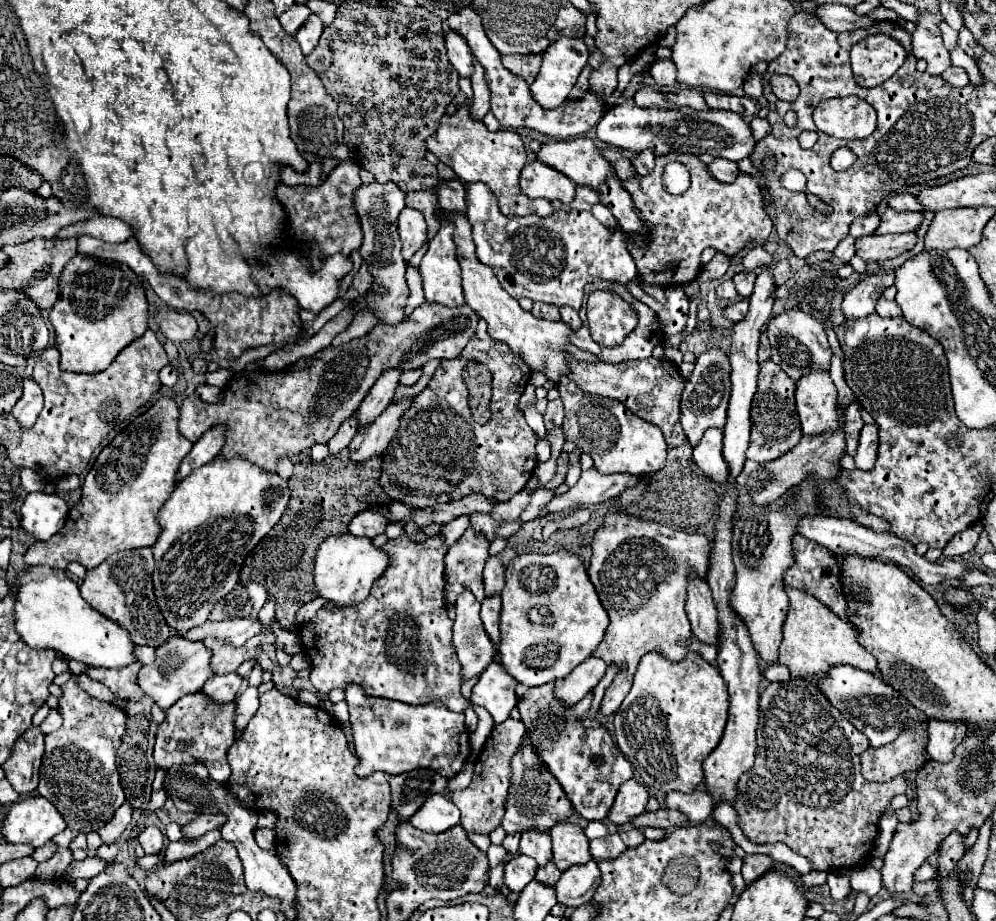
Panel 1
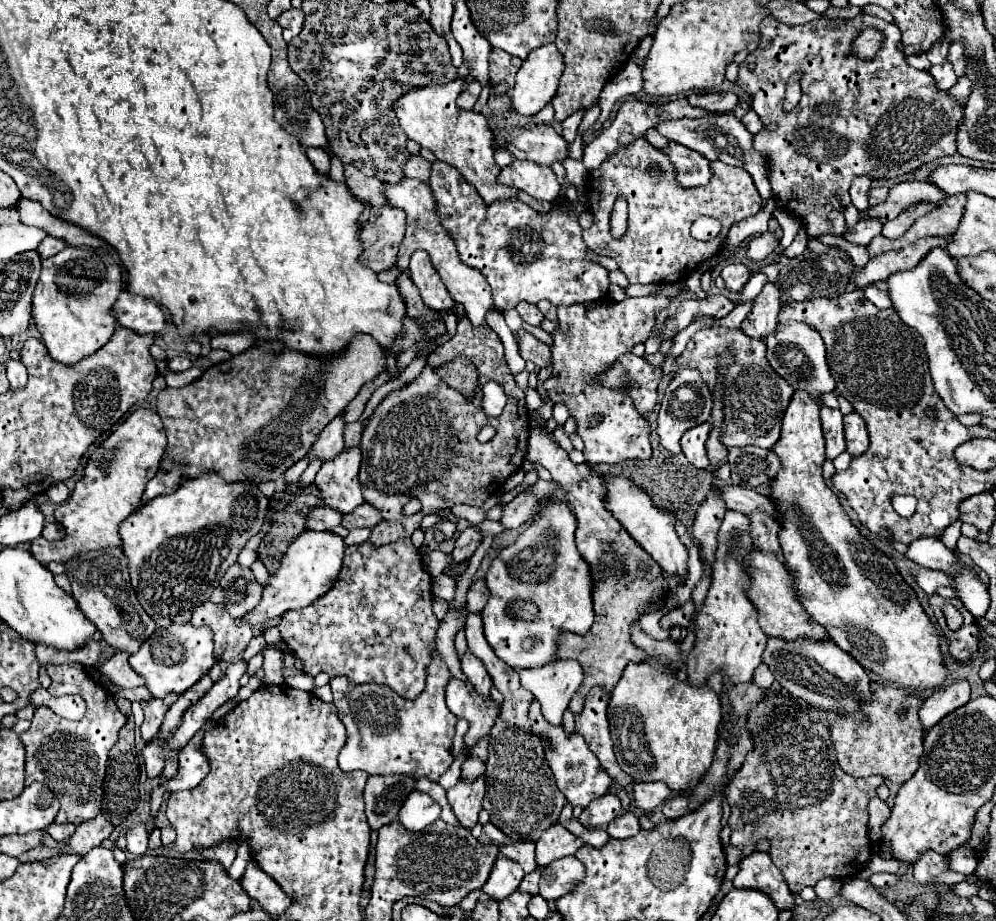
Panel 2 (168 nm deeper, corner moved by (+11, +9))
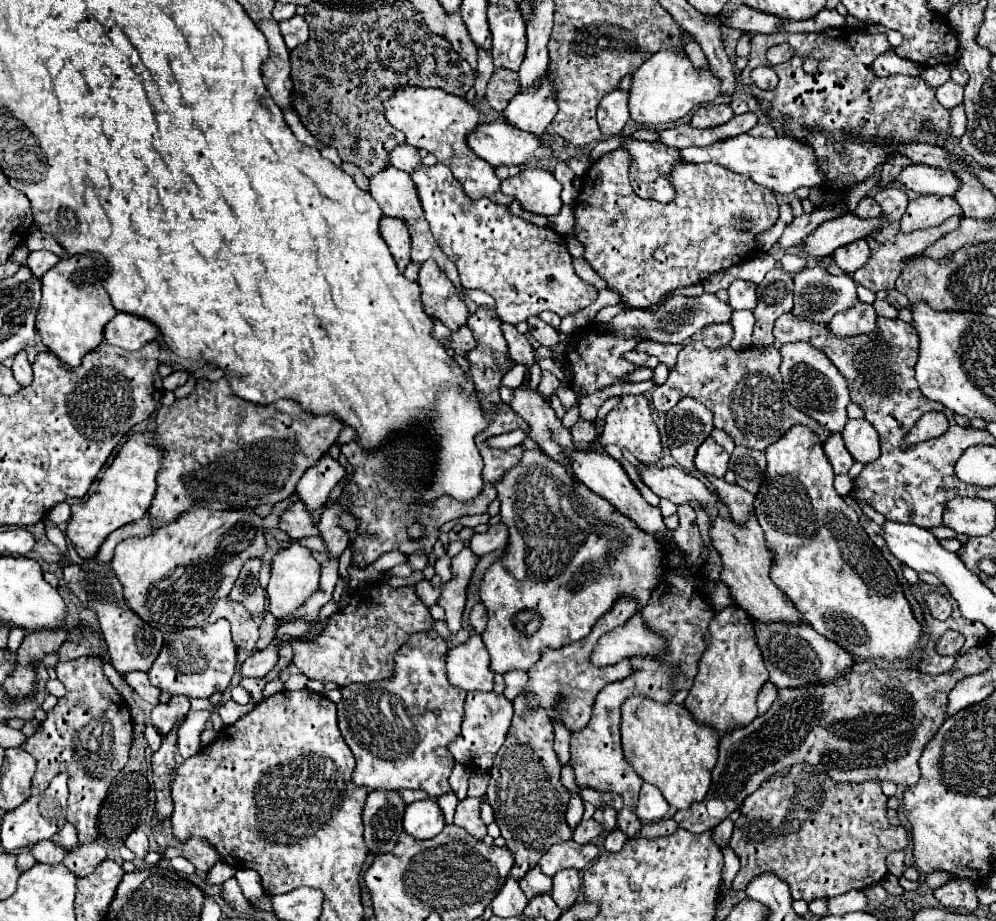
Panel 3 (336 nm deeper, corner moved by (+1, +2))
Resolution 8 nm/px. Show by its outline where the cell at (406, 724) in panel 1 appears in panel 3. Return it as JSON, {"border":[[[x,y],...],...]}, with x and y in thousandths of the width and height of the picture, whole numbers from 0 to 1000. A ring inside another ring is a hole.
{"border":[[[425,686],[413,691],[401,710],[397,710],[397,719],[401,721],[399,734],[389,740],[372,740],[372,743],[352,743],[342,747],[342,762],[338,764],[340,793],[344,801],[350,806],[350,812],[356,821],[354,849],[358,853],[368,853],[372,858],[405,858],[405,856],[423,856],[431,860],[433,866],[439,866],[453,858],[451,840],[455,836],[455,819],[451,817],[451,808],[461,801],[463,777],[465,777],[465,758],[467,749],[455,745],[449,736],[447,714],[449,714],[449,697],[437,686]]]}

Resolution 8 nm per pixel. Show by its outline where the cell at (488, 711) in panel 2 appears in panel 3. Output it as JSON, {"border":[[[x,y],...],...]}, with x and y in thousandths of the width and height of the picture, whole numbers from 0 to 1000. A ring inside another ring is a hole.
{"border":[[[471,751],[467,758],[463,799],[451,808],[451,814],[457,823],[457,827],[467,830],[469,834],[491,836],[501,810],[505,808],[505,803],[509,799],[509,793],[513,788],[513,780],[515,780],[515,767],[507,756],[499,758],[497,751],[493,751],[493,754]]]}

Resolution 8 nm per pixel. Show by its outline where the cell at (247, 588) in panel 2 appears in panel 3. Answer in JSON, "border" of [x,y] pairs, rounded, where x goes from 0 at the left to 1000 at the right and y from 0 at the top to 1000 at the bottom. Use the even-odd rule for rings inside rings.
{"border":[[[252,606],[248,615],[244,615],[230,649],[236,654],[242,654],[254,671],[260,671],[266,667],[266,656],[268,656],[268,645],[260,634],[260,617],[262,608]]]}

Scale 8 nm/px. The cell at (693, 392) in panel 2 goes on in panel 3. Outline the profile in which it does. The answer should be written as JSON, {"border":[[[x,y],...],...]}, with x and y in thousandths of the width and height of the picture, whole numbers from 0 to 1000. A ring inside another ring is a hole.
{"border":[[[688,430],[670,447],[670,482],[674,495],[684,508],[698,508],[698,489],[714,471],[714,467],[716,447],[696,430]]]}

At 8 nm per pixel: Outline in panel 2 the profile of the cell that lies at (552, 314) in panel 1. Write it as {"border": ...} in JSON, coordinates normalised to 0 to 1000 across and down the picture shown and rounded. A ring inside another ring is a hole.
{"border":[[[521,329],[517,336],[521,338],[521,342],[523,342],[523,346],[525,346],[527,351],[537,353],[537,355],[541,355],[541,353],[545,351],[545,346],[547,346],[545,340],[539,336],[539,331],[533,331],[533,329]]]}

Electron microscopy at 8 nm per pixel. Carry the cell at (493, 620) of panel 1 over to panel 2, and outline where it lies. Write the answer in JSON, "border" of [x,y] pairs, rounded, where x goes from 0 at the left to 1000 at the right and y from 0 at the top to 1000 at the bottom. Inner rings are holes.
{"border":[[[471,666],[467,672],[467,689],[469,689],[469,698],[471,698],[471,707],[477,709],[485,722],[489,724],[489,731],[495,737],[495,744],[505,752],[505,765],[503,765],[503,774],[499,779],[497,789],[493,792],[491,798],[491,824],[489,824],[489,839],[487,839],[487,870],[485,870],[485,878],[491,881],[493,885],[493,894],[503,900],[513,913],[539,913],[545,902],[553,896],[559,894],[559,887],[567,874],[567,863],[561,859],[555,837],[551,835],[551,828],[547,824],[547,809],[545,809],[545,798],[535,796],[533,792],[533,783],[531,783],[531,765],[535,763],[535,752],[531,752],[527,746],[523,746],[521,742],[521,731],[517,726],[513,726],[511,722],[507,722],[503,716],[499,716],[499,711],[495,707],[491,707],[491,698],[487,696],[485,689],[485,674],[481,666]]]}

